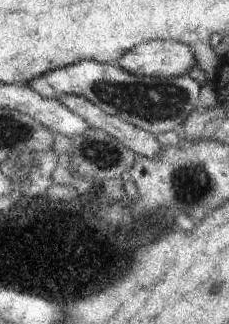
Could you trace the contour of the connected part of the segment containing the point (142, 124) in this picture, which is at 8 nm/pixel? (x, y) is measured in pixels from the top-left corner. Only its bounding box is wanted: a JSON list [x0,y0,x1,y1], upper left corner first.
[27,60,202,137]

